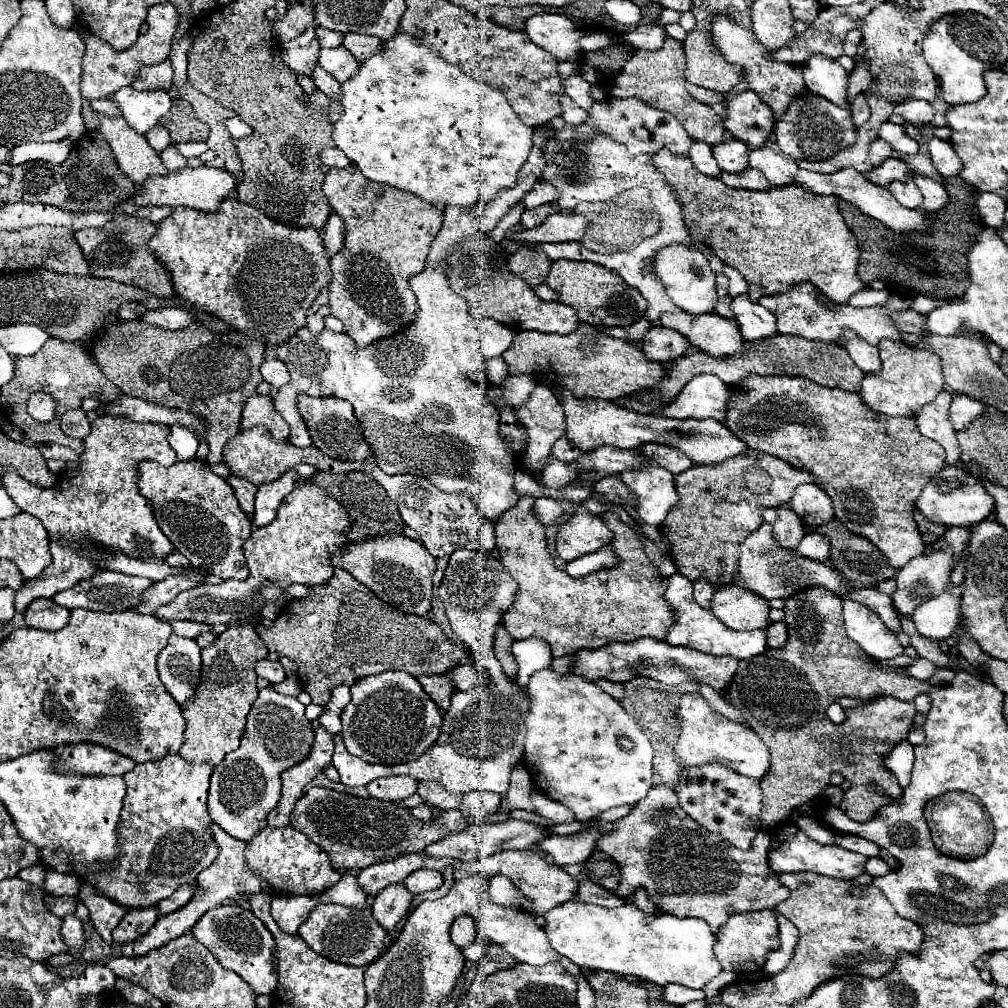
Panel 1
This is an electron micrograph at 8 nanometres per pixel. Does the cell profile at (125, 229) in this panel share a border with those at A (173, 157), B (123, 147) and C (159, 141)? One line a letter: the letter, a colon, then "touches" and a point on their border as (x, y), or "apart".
A: apart
B: apart
C: apart

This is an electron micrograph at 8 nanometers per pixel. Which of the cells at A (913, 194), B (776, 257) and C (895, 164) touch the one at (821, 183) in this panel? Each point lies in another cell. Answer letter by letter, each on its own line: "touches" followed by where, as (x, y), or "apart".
A: touches (899, 202)
B: touches (818, 193)
C: touches (873, 182)

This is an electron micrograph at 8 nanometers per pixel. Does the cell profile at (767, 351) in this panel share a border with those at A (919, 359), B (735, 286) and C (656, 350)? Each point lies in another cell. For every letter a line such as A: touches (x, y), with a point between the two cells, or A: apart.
A: touches (860, 383)
B: apart
C: touches (674, 359)

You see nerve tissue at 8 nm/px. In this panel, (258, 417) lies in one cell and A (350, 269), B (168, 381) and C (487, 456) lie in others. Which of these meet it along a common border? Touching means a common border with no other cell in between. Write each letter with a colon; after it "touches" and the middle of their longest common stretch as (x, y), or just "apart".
A: apart
B: touches (243, 408)
C: touches (282, 417)

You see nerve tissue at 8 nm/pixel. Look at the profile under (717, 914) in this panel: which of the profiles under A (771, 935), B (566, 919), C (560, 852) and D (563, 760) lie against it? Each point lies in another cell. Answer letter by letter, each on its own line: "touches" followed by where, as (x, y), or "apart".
A: touches (745, 911)
B: touches (688, 916)
C: touches (602, 835)
D: touches (644, 797)

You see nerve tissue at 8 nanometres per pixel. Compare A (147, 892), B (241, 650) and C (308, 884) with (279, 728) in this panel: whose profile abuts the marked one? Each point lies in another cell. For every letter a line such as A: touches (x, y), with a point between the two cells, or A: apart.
A: touches (207, 796)
B: touches (243, 730)
C: touches (257, 833)

